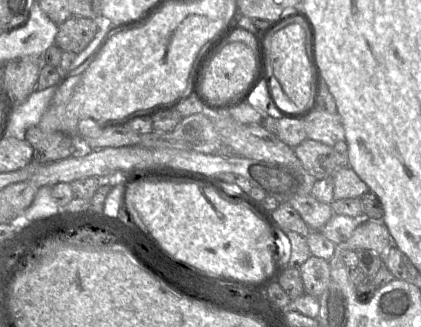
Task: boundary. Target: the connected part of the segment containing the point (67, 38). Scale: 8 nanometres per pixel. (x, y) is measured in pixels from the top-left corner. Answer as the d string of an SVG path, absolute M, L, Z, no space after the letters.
M71 16L58 25L55 44L62 50L79 54L95 38L101 27L101 19Z

